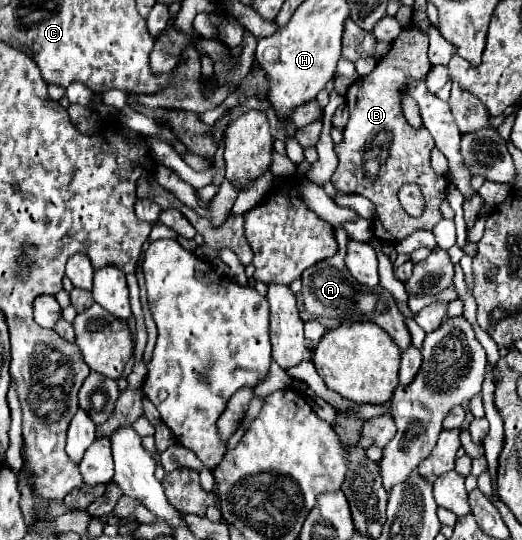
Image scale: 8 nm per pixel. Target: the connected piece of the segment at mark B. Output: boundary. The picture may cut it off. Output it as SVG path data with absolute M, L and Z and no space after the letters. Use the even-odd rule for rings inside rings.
M415 26L411 28L403 28L403 32L393 40L391 50L379 60L377 68L361 78L357 82L357 100L351 104L351 98L347 98L347 108L349 108L349 122L343 128L343 140L339 144L335 144L335 154L339 158L339 166L331 178L333 186L339 188L341 192L347 194L361 194L365 198L369 198L375 204L376 217L373 220L374 235L383 242L391 242L397 244L399 240L411 236L415 230L431 230L443 216L439 212L439 204L445 200L445 190L447 190L447 180L443 176L437 176L429 164L429 154L435 148L431 134L427 132L427 128L413 128L403 112L401 112L401 94L403 94L403 82L409 78L415 80L425 80L427 72L431 68L431 62L427 60L427 34ZM401 184L417 184L423 192L425 198L425 210L419 218L409 216L403 208L401 202L397 198Z

